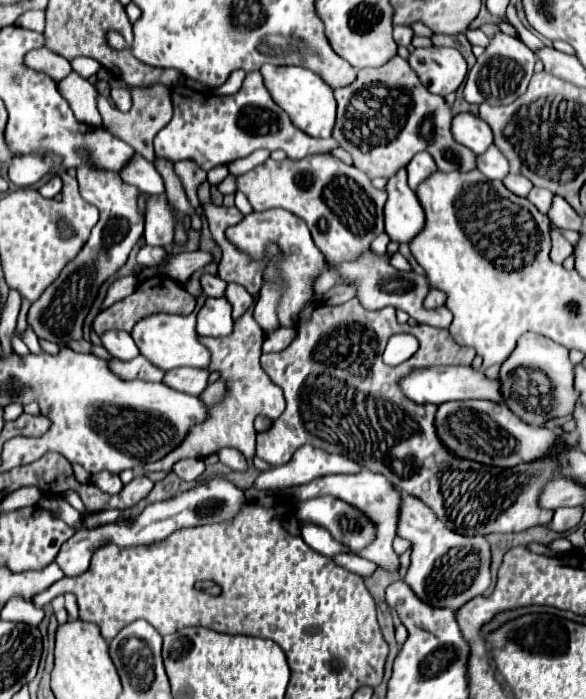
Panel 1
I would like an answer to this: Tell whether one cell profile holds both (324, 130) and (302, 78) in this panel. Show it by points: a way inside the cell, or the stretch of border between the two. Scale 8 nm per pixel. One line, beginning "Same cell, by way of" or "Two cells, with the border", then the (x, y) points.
Same cell, by way of (310, 106)

